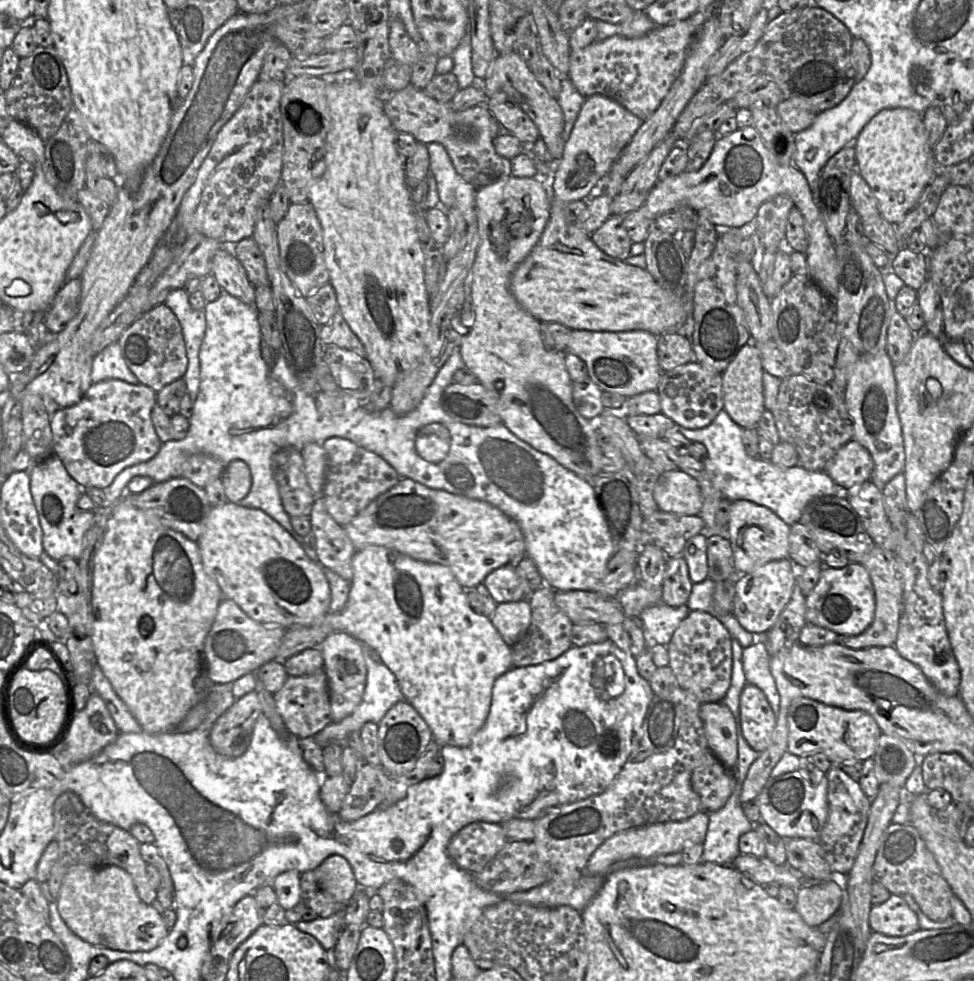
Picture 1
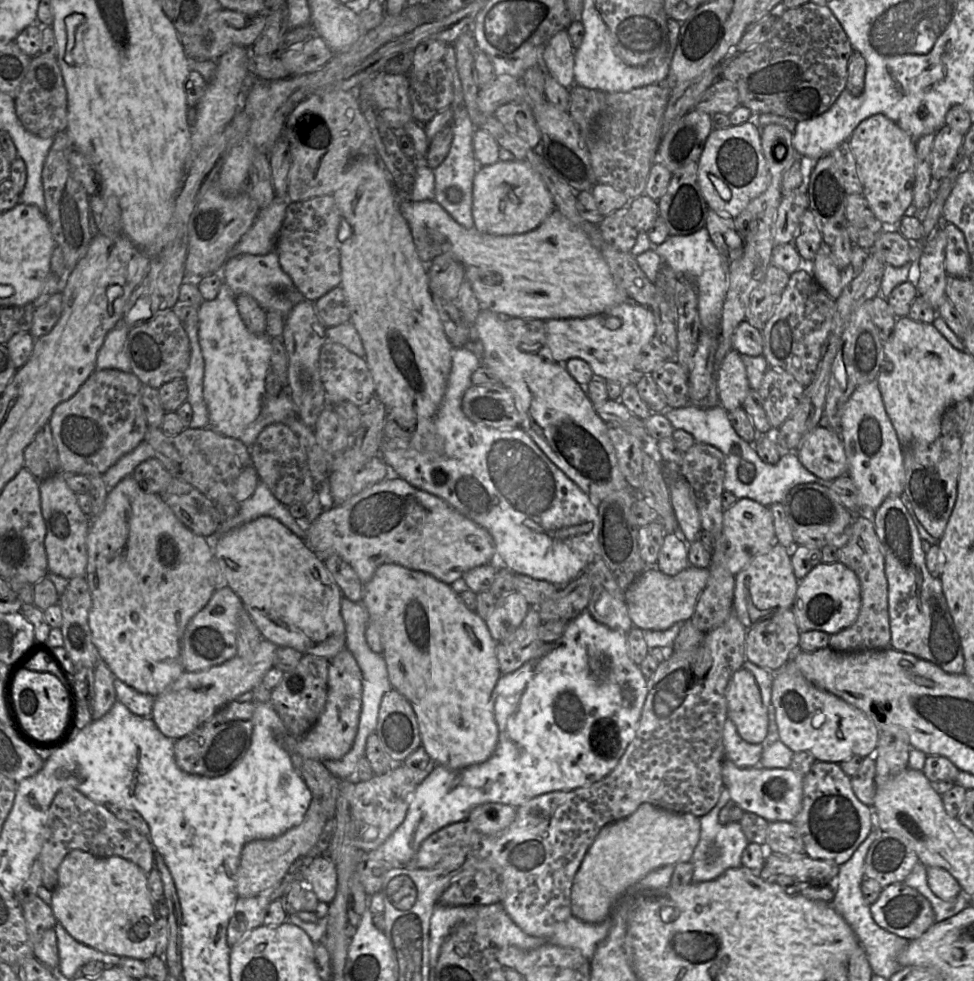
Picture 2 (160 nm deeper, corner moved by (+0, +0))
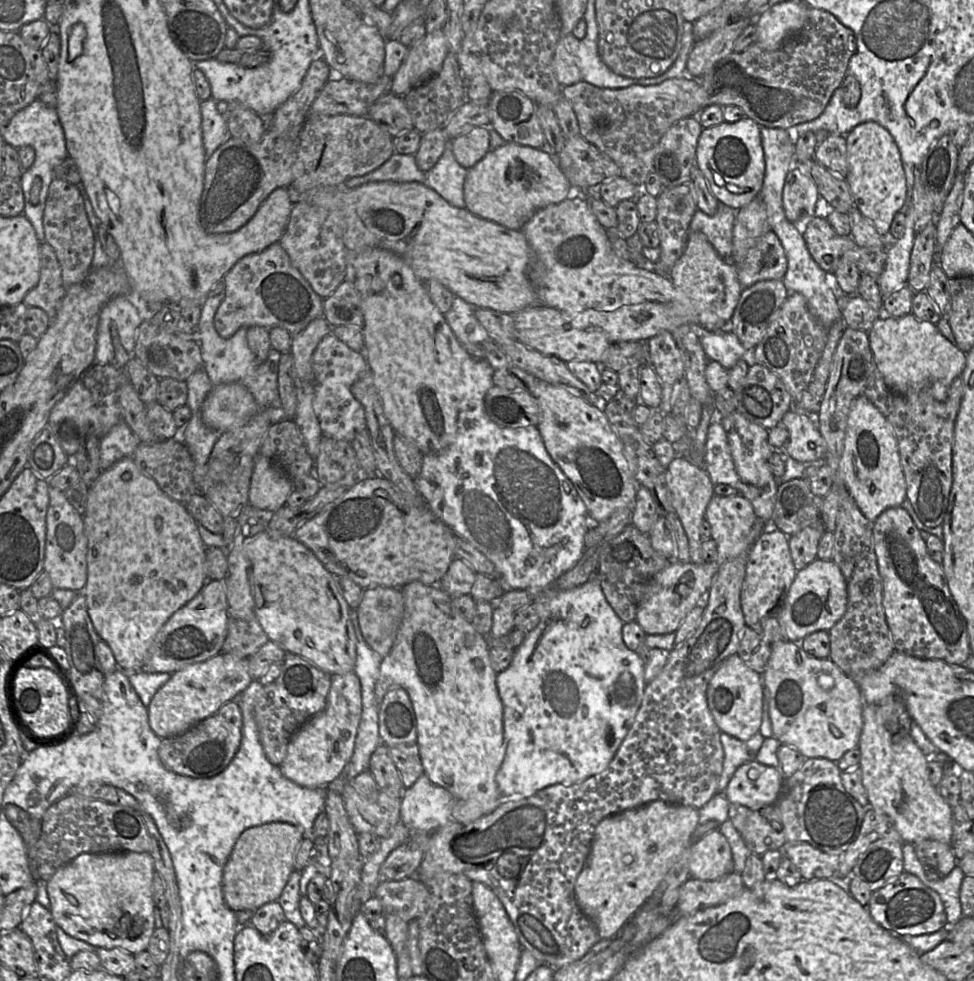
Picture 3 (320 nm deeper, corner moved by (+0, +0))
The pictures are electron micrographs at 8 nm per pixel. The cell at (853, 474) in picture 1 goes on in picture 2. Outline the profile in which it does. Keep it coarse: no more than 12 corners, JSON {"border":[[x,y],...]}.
{"border":[[818,425],[796,450],[824,481],[848,475],[838,432]]}

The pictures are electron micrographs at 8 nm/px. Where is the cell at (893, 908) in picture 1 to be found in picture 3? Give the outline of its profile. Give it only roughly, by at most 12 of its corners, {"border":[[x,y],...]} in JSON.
{"border":[[905,871],[872,892],[876,923],[900,937],[949,927],[939,894]]}

